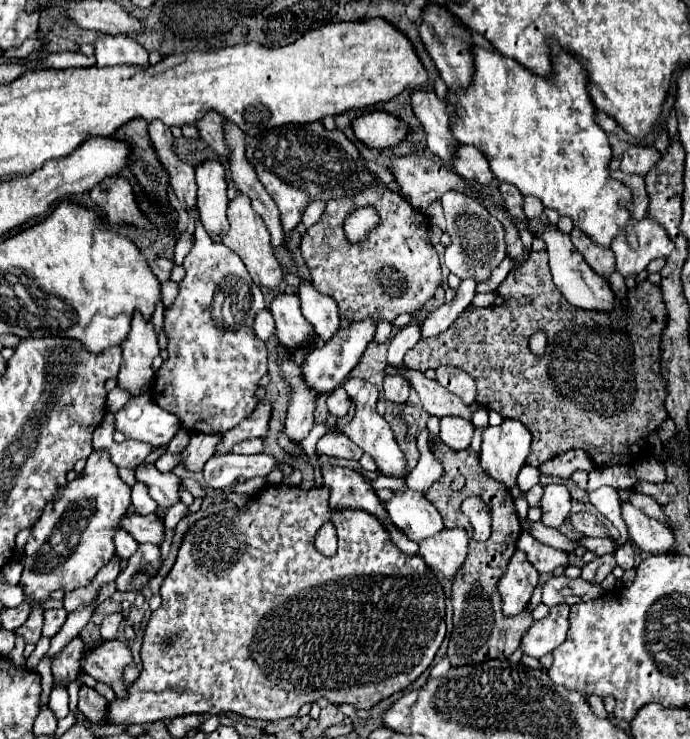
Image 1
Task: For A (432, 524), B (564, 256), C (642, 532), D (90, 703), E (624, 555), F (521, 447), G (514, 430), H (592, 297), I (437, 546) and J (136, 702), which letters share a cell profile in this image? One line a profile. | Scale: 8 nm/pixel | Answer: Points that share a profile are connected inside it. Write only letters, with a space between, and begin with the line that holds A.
A
B H
C
D
E
F G
I
J

